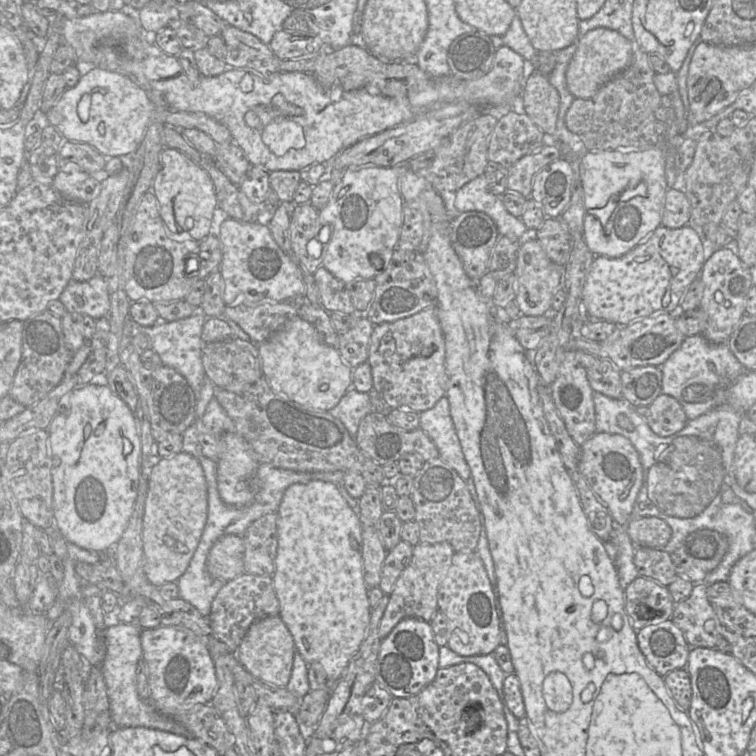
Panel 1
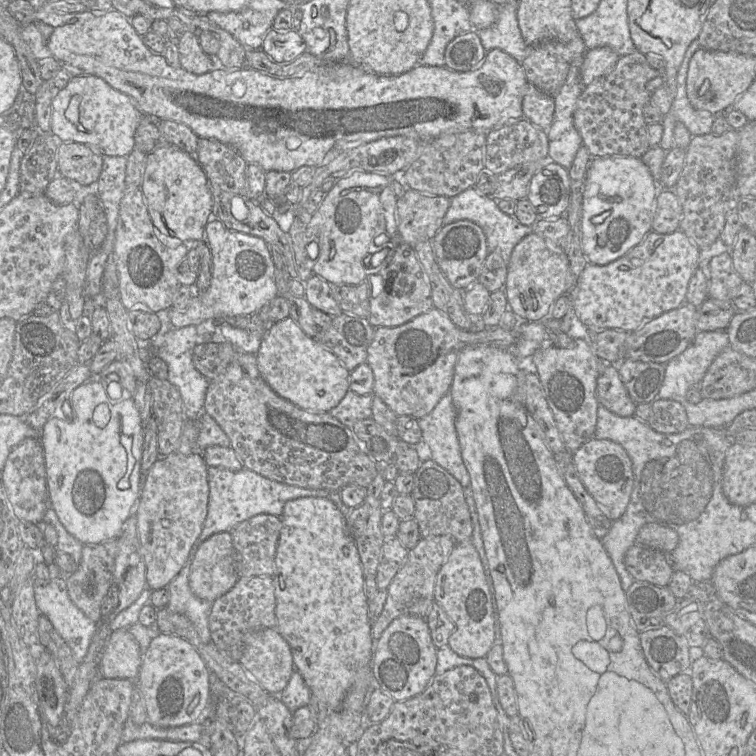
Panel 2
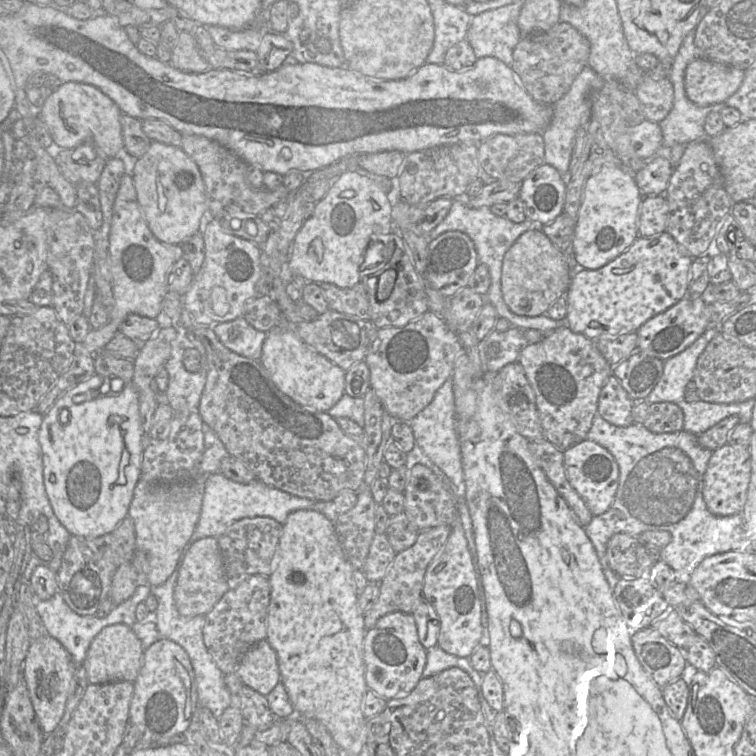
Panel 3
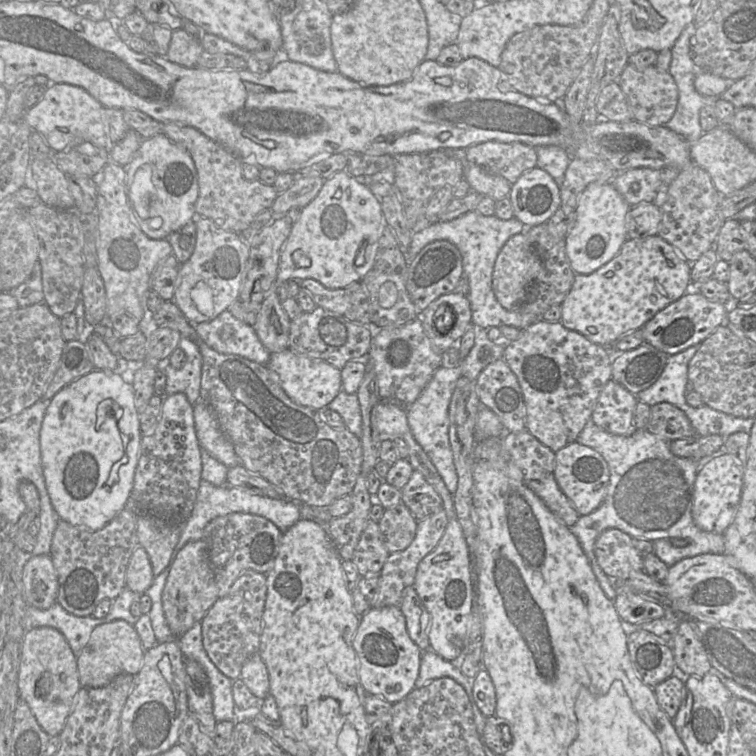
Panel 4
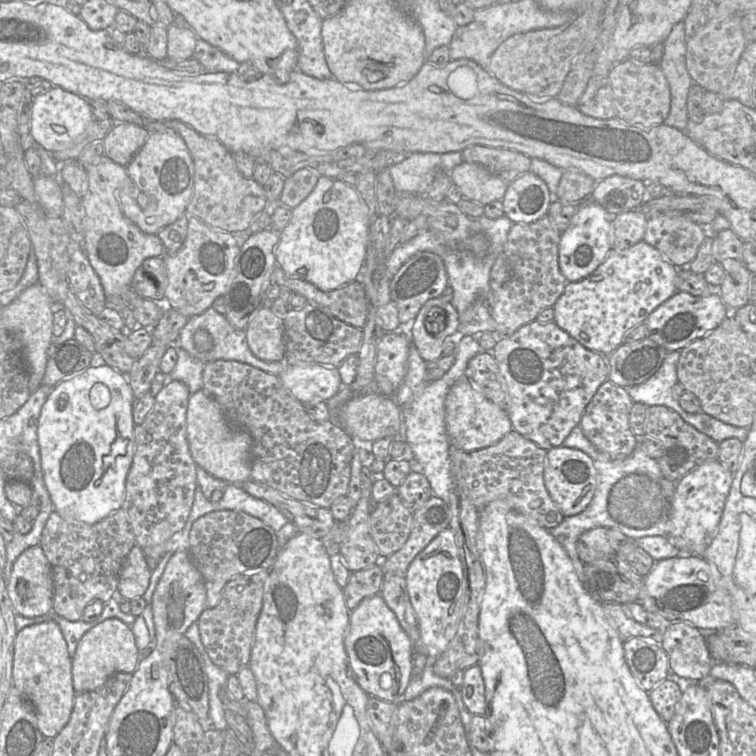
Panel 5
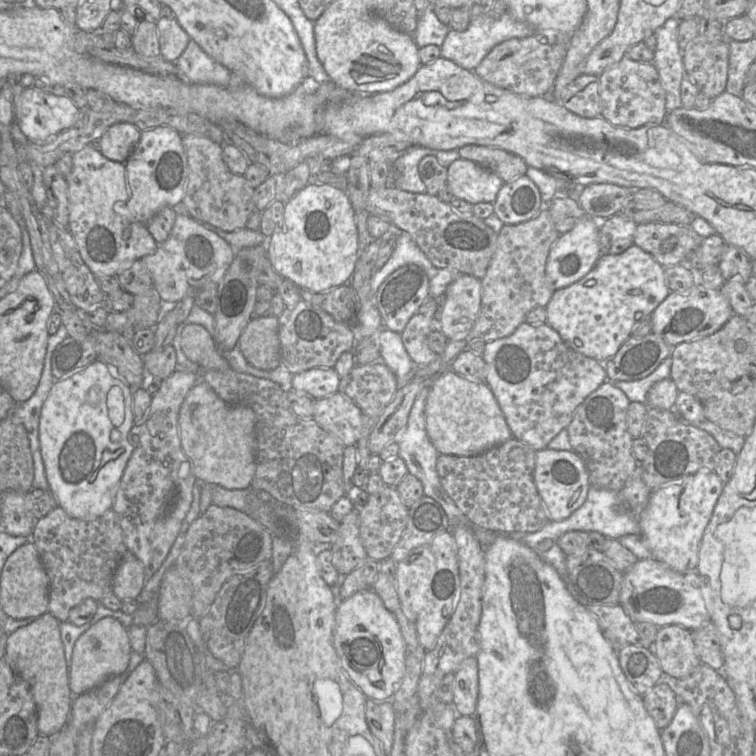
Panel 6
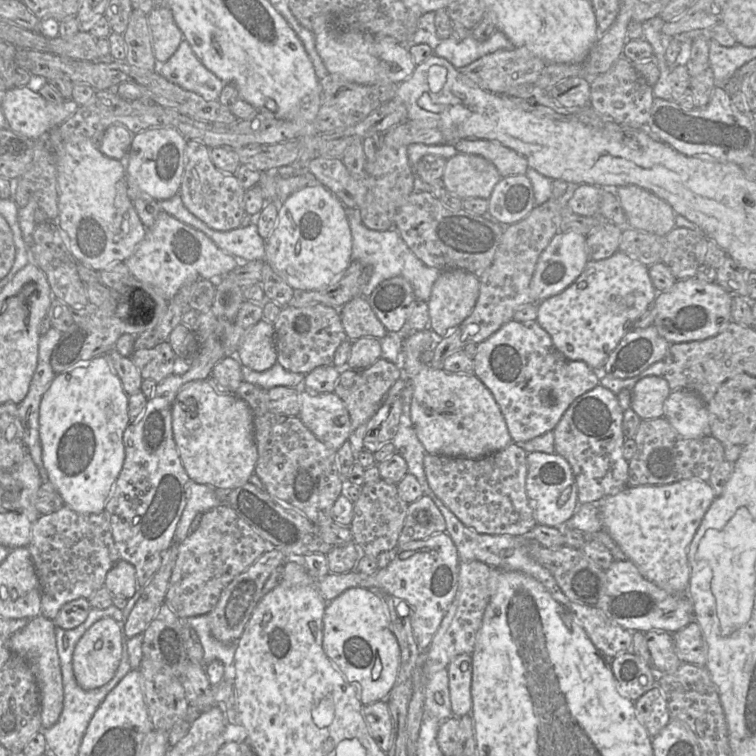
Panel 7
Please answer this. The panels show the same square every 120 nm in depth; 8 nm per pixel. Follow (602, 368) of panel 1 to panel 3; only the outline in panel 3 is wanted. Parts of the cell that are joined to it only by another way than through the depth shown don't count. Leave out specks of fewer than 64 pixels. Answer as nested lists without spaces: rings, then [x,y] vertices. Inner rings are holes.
[[[612,374],[600,392],[597,414],[612,425],[630,426],[634,423],[632,410],[635,404],[619,380]]]

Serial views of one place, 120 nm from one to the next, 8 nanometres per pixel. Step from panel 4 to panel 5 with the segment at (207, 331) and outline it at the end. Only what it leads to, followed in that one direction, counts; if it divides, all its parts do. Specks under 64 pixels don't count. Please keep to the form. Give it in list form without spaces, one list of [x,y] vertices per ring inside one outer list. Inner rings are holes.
[[[211,307],[206,309],[201,314],[194,315],[188,318],[187,323],[180,330],[177,344],[193,357],[201,360],[204,365],[205,363],[214,360],[234,360],[241,363],[249,364],[264,372],[273,374],[278,377],[286,365],[284,361],[267,362],[257,358],[249,349],[245,330],[235,329],[233,326],[231,326],[231,324],[228,322],[223,314],[220,314]],[[200,328],[207,330],[213,337],[213,347],[210,351],[200,351],[194,345],[193,335]]]

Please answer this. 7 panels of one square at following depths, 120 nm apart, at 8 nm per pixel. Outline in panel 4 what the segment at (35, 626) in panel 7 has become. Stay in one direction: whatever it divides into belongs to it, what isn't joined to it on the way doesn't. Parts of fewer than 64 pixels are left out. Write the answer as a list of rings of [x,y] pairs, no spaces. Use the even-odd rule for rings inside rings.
[[[43,626],[27,630],[21,641],[17,686],[41,729],[50,737],[59,736],[75,703],[79,683],[77,660],[63,634]]]

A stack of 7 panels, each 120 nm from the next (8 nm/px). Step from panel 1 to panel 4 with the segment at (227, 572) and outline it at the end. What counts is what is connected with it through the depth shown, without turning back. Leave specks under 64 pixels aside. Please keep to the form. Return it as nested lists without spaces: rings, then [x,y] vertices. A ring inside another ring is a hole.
[[[200,539],[187,543],[177,553],[162,592],[165,618],[174,636],[184,634],[196,622],[202,621],[207,611],[218,599],[218,586],[209,560],[206,542]]]

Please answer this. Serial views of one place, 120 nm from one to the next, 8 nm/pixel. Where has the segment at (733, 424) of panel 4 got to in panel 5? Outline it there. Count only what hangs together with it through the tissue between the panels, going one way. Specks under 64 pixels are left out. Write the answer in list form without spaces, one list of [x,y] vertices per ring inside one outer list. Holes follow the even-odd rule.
[[[682,409],[677,411],[677,413],[685,422],[717,443],[728,438],[737,438],[741,442],[744,442],[749,433],[749,428],[726,424],[704,412],[689,413]]]

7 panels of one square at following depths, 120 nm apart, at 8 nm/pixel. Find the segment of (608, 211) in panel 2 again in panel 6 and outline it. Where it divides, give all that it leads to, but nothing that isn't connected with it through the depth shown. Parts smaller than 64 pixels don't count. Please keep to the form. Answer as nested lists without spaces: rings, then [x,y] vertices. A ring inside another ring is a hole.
[[[585,216],[570,231],[559,236],[550,249],[546,261],[545,276],[549,286],[554,290],[565,288],[584,277],[601,256],[599,246],[600,221]]]

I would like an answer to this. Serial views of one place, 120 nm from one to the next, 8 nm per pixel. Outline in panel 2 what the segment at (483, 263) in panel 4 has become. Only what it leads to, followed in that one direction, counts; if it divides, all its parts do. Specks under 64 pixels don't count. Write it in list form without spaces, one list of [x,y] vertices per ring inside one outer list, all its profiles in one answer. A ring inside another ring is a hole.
[[[475,187],[468,188],[450,199],[450,207],[444,217],[443,225],[460,220],[470,220],[477,224],[486,236],[488,254],[492,251],[498,252],[507,264],[514,247],[533,232],[533,226],[522,225],[514,216],[503,213],[494,198],[480,194]]]

